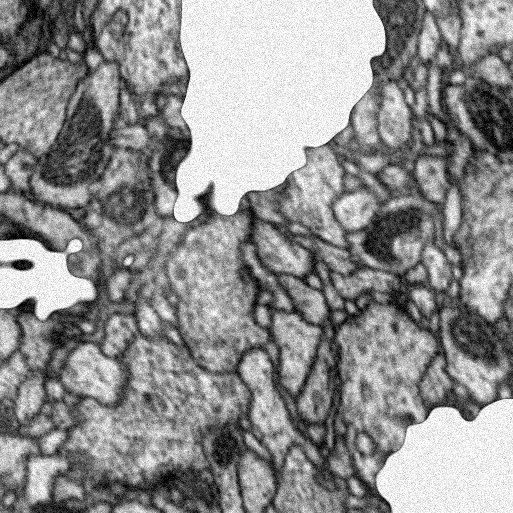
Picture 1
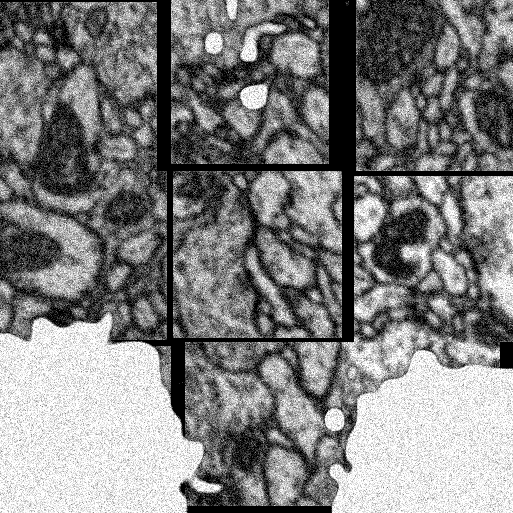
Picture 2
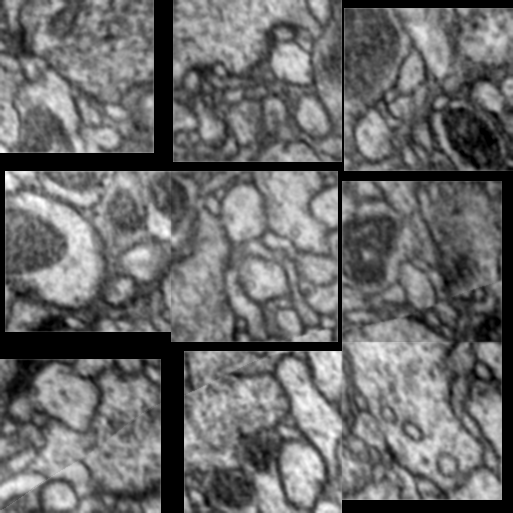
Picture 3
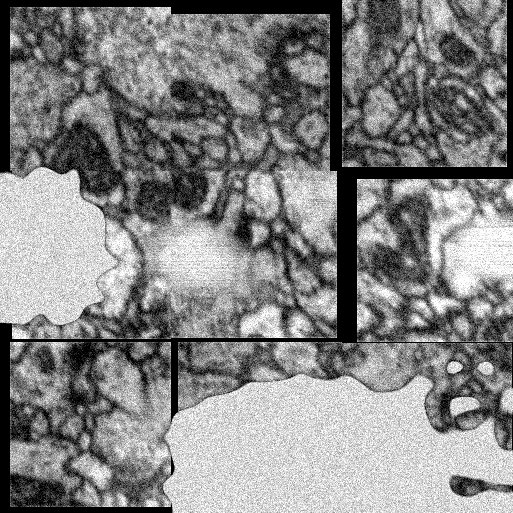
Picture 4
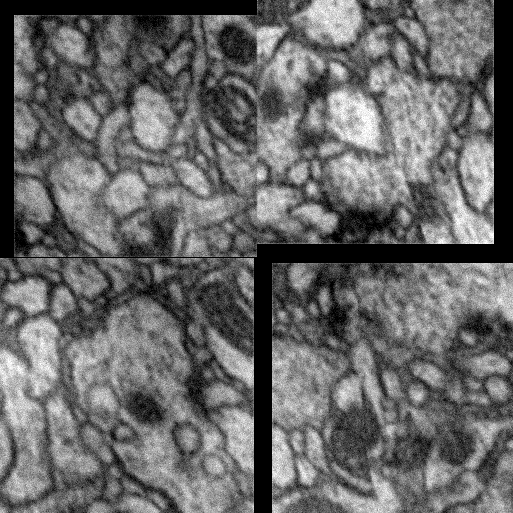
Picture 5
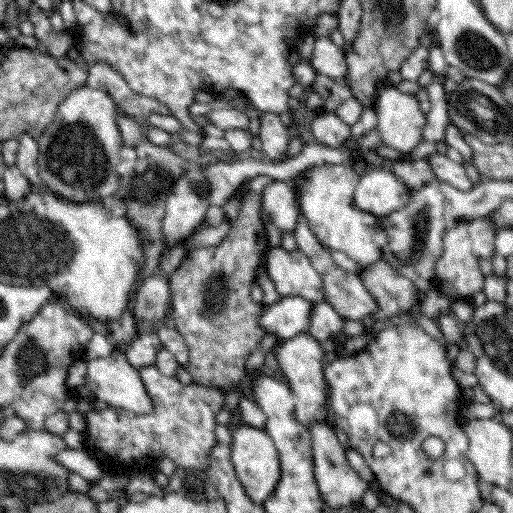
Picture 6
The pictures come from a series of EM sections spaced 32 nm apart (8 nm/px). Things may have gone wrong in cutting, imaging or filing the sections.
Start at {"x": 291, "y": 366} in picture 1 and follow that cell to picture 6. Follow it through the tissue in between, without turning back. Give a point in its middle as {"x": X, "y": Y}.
{"x": 301, "y": 358}

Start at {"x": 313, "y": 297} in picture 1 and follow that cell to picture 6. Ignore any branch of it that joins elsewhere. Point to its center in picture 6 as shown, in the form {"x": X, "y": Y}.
{"x": 326, "y": 323}

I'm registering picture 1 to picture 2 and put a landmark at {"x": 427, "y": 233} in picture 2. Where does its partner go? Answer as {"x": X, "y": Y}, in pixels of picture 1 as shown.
{"x": 424, "y": 229}

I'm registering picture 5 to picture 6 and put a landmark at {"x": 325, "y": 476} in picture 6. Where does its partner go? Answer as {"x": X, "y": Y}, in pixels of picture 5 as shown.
{"x": 59, "y": 453}

